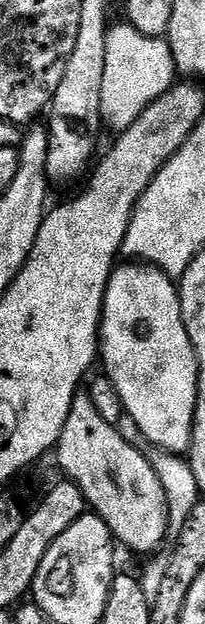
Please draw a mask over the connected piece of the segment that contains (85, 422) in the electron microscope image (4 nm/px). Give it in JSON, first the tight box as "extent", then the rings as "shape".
{"extent":[55,395,167,553],"shape":[[[77,395],[73,398],[73,406],[67,415],[67,423],[57,440],[55,454],[66,478],[79,487],[85,496],[86,506],[96,516],[105,522],[105,528],[129,549],[137,553],[149,553],[160,543],[165,529],[167,530],[167,506],[165,495],[157,474],[151,471],[150,460],[144,457],[130,442],[121,436],[114,426],[107,424],[95,411],[87,395]]]}

